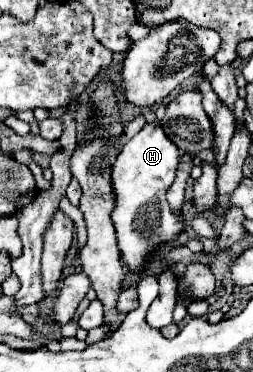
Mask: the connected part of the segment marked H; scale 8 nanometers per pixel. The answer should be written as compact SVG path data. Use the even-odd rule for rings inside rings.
M146 124L134 138L130 138L116 158L112 168L112 186L116 194L116 208L112 222L118 234L118 246L126 266L132 272L144 268L146 256L162 242L170 242L184 230L182 216L176 216L168 202L166 190L174 182L178 166L178 148L164 134L160 124Z

